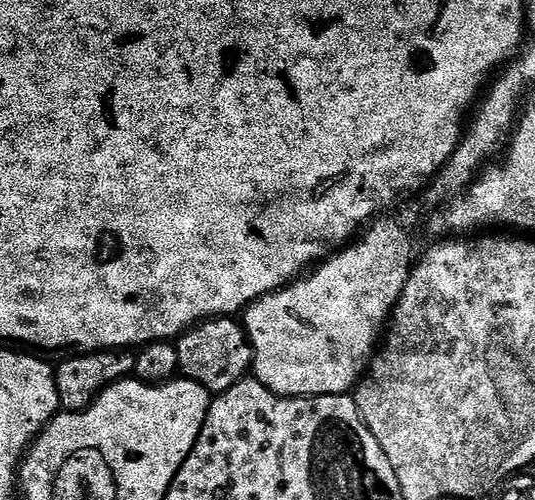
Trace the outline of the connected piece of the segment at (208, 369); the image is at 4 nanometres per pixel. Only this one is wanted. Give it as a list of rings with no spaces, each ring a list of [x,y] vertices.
[[[233,317],[204,320],[180,336],[176,345],[180,374],[203,385],[203,389],[207,389],[213,397],[221,395],[231,389],[231,385],[246,378],[253,366],[253,347],[249,344],[249,336],[244,326]]]

